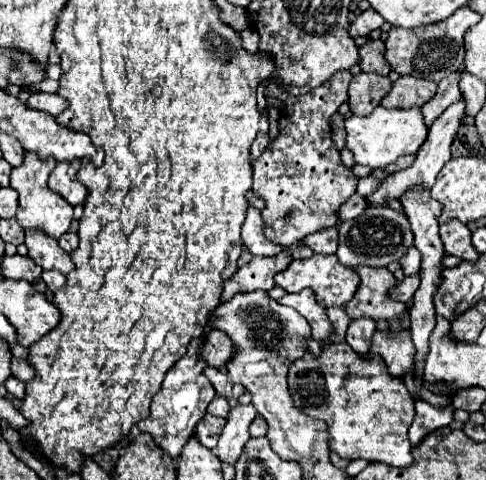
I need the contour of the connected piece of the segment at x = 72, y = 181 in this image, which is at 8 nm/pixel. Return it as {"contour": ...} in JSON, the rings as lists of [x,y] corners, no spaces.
{"contour":[[[80,159],[60,161],[50,173],[48,187],[62,195],[70,205],[82,205],[86,201],[88,189],[76,179],[76,171],[80,169]]]}

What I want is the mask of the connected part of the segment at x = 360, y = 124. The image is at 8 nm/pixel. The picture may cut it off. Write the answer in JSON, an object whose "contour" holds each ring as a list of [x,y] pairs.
{"contour":[[[376,107],[366,117],[352,115],[350,119],[346,119],[346,133],[348,133],[346,147],[354,153],[356,163],[368,165],[372,169],[380,169],[386,167],[388,163],[394,163],[402,155],[418,153],[420,145],[426,141],[428,127],[424,125],[424,117],[418,107],[410,107],[410,109]]]}

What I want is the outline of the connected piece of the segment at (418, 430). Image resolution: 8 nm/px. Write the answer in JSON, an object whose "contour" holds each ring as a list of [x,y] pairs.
{"contour":[[[418,399],[414,403],[414,407],[416,407],[416,417],[414,417],[414,423],[410,425],[412,447],[416,447],[416,443],[420,443],[424,439],[424,435],[450,425],[454,419],[454,407],[452,405],[434,407],[434,405]]]}

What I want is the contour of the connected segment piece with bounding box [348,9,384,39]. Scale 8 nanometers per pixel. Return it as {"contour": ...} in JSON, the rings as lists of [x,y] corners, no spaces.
{"contour":[[[368,9],[368,11],[364,11],[364,13],[360,13],[352,23],[350,23],[350,37],[368,37],[370,35],[370,31],[374,31],[374,29],[378,29],[380,25],[384,23],[384,19],[374,11],[374,9]]]}

